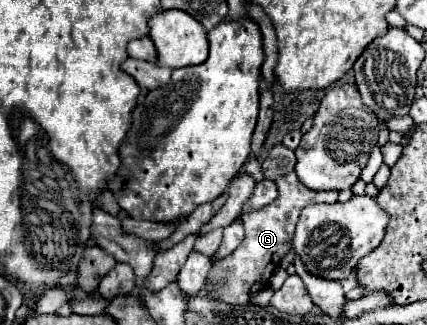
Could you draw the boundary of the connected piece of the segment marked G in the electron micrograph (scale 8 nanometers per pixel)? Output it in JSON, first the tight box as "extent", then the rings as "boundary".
{"extent":[208,172,338,306],"boundary":[[[294,172],[278,176],[278,198],[260,210],[242,214],[246,238],[228,258],[214,264],[208,272],[208,282],[212,284],[212,288],[216,288],[218,300],[230,306],[248,304],[250,296],[266,286],[268,278],[276,272],[280,260],[290,252],[290,240],[294,236],[294,228],[302,208],[326,200],[338,200],[338,192],[314,192],[306,188]]]}

